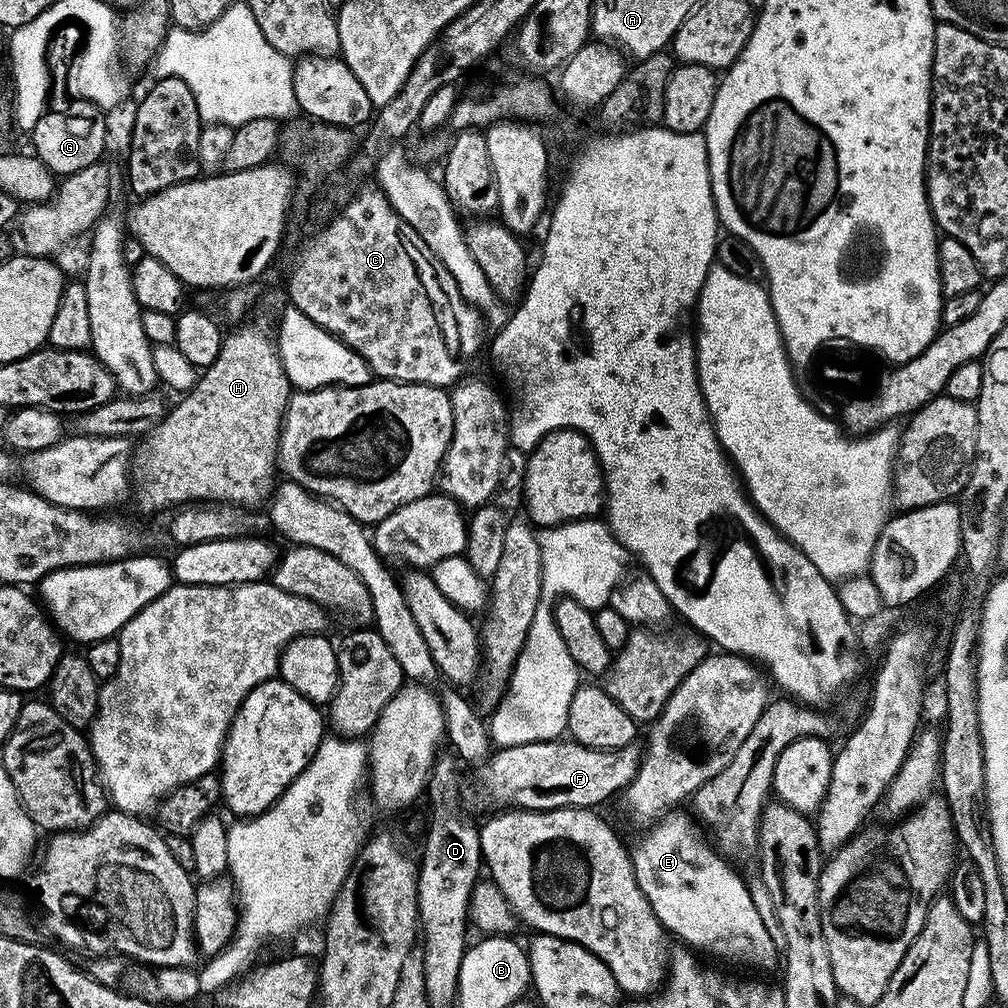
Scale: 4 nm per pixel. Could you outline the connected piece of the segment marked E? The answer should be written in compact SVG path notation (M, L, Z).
M669 812L662 816L656 823L653 823L648 833L637 842L636 848L631 851L632 868L635 871L635 880L638 882L639 889L642 890L643 896L650 902L651 909L659 918L661 924L669 933L672 932L676 936L681 936L685 945L691 946L693 949L701 948L704 952L709 952L712 956L721 956L724 960L733 960L736 964L749 964L752 968L772 968L776 964L778 951L774 943L770 940L769 934L766 934L766 929L762 924L762 918L759 917L758 910L752 901L752 894L749 885L744 885L744 880L738 873L732 872L733 865L725 861L723 857L718 855L716 850L709 844L703 844L700 841L700 832L695 824L684 814L676 814L677 812Z

